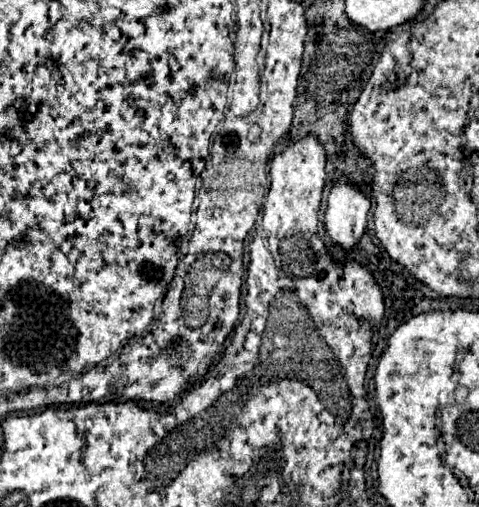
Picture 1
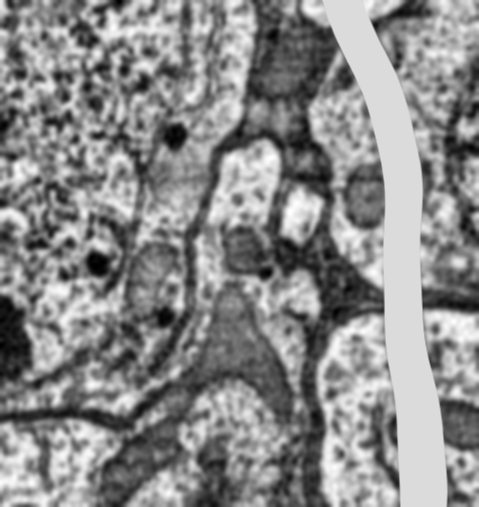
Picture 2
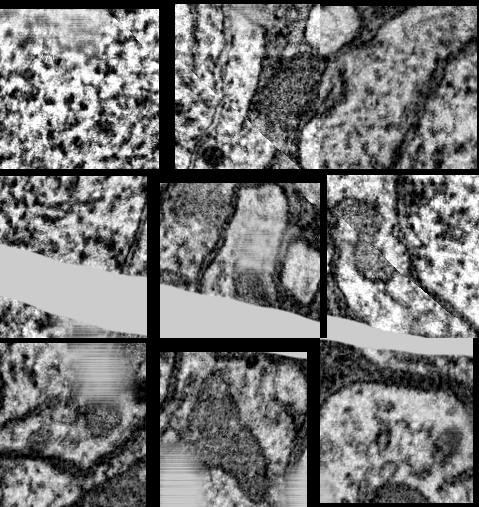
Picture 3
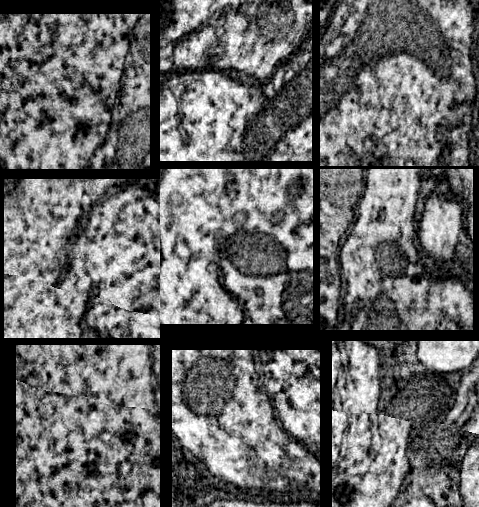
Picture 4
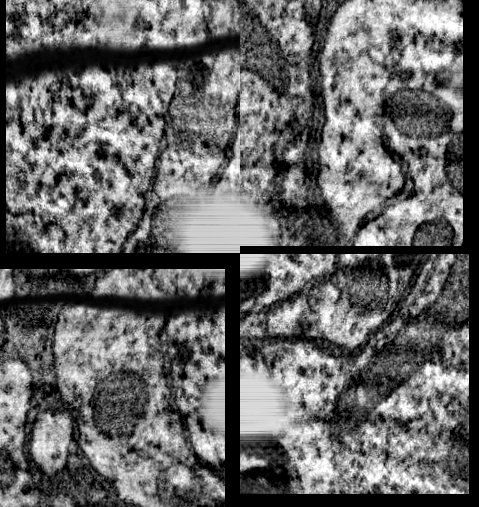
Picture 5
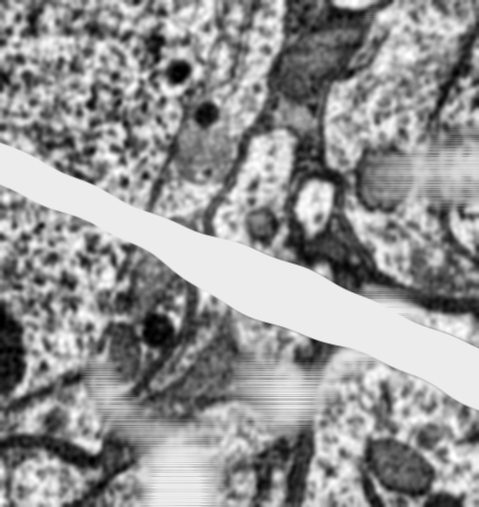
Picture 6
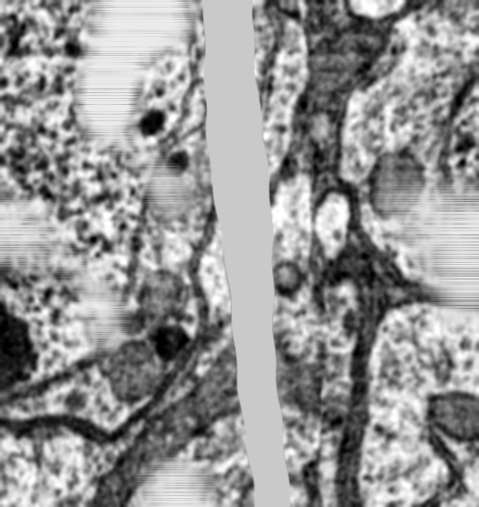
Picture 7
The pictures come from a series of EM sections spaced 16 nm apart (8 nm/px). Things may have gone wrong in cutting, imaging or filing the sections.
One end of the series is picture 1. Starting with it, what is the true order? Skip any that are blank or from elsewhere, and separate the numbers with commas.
1, 2, 3, 4, 5, 6, 7

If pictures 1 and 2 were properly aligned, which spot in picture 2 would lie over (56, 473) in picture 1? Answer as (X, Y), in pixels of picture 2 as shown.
(17, 482)

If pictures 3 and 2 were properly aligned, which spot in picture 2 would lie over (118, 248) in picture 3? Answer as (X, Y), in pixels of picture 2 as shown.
(120, 228)

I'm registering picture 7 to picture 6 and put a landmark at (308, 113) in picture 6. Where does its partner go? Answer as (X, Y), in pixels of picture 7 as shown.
(328, 121)

